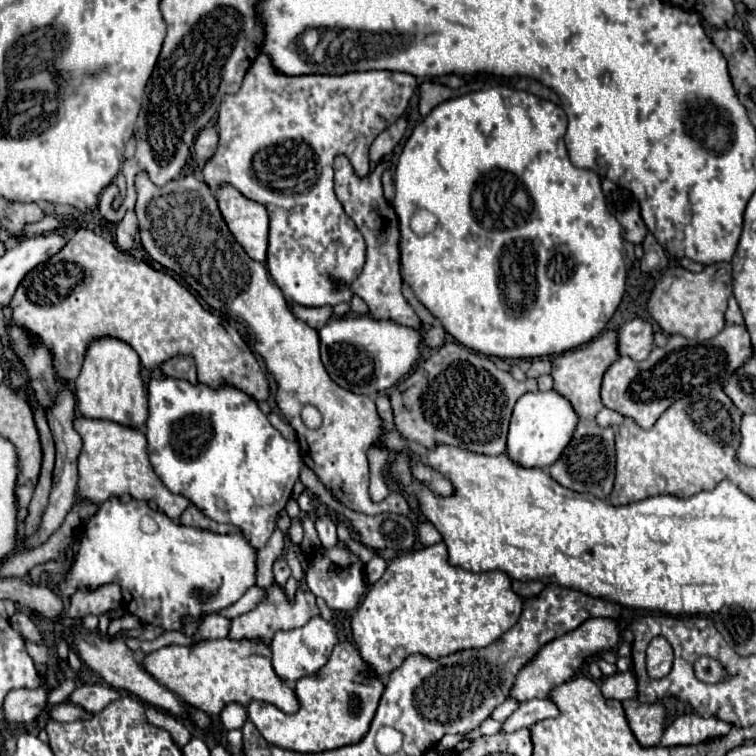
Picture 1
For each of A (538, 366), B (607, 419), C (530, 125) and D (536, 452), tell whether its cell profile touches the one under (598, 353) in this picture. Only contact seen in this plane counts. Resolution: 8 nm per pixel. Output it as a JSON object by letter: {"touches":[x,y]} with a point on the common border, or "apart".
{"A":{"touches":[551,365]},"B":{"touches":[598,412]},"C":{"touches":[579,346]},"D":{"touches":[569,402]}}

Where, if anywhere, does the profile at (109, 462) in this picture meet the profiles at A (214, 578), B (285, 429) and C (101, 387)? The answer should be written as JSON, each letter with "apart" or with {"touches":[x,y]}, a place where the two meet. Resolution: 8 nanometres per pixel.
{"A":{"touches":[167,515]},"B":"apart","C":{"touches":[110,420]}}

